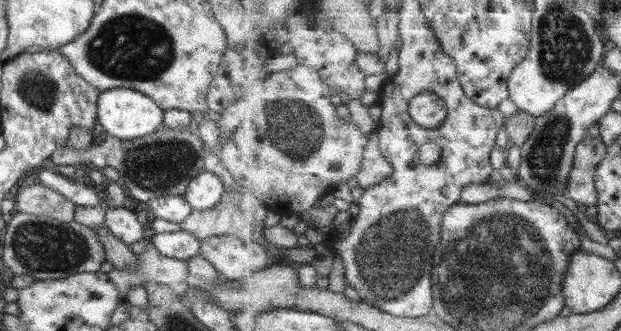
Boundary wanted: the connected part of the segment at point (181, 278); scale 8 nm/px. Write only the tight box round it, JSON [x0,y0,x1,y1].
[106,235,188,296]

